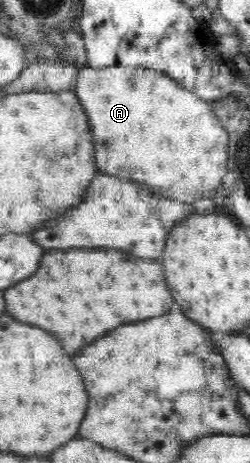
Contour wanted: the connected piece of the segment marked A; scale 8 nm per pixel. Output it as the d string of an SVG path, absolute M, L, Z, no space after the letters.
M85 67L78 73L75 91L88 112L96 138L95 156L100 173L146 183L146 187L154 187L154 191L162 191L170 199L186 199L186 203L213 199L226 175L230 135L212 105L169 76L146 68Z

